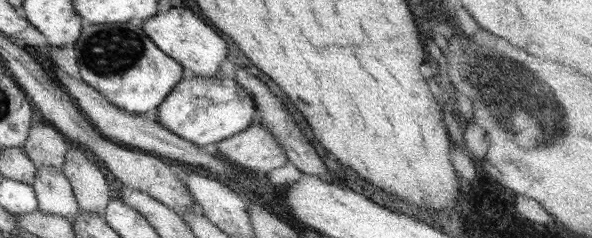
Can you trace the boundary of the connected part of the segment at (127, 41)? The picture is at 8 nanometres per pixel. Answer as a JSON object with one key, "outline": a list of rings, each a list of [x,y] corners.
{"outline":[[[144,20],[97,25],[82,21],[81,39],[75,43],[81,63],[81,79],[103,94],[113,105],[131,114],[148,114],[165,101],[187,71],[161,51],[143,31]]]}

